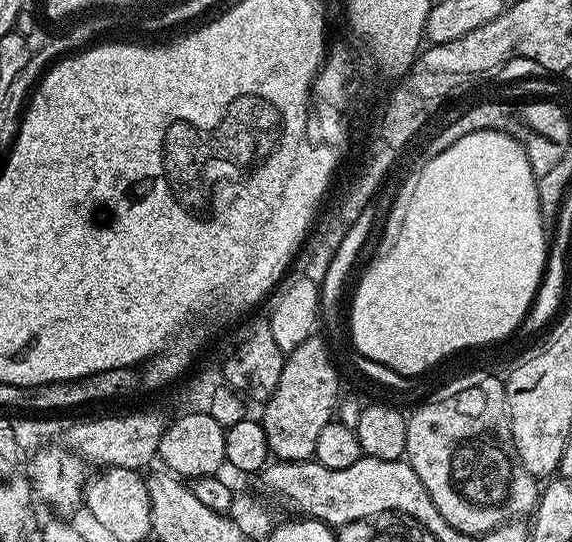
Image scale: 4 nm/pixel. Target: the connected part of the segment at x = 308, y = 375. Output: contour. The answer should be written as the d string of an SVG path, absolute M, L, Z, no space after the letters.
M313 335L293 352L286 354L281 383L262 406L261 420L265 439L269 439L271 457L281 461L309 461L314 458L317 438L322 429L336 416L341 400L339 373L327 354L328 342Z

